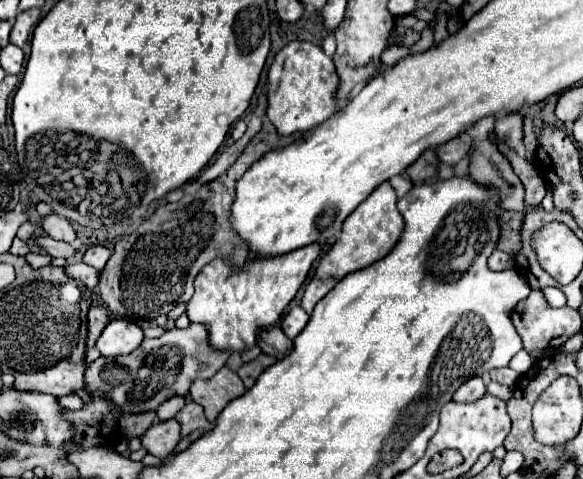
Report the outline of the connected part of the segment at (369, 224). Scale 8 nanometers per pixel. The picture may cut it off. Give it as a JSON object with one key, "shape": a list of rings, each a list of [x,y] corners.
{"shape":[[[385,182],[385,184],[381,184],[381,186],[377,186],[373,190],[373,196],[369,196],[369,200],[365,200],[365,204],[357,206],[357,210],[349,214],[349,220],[345,220],[343,232],[341,232],[339,240],[319,260],[319,264],[315,268],[315,274],[313,274],[311,282],[307,284],[305,294],[303,294],[303,304],[301,306],[305,308],[305,312],[311,314],[313,308],[315,308],[315,304],[337,282],[341,282],[347,274],[357,272],[357,270],[363,270],[363,268],[375,264],[377,260],[385,258],[397,246],[403,228],[405,228],[405,222],[403,222],[403,216],[397,210],[397,194],[391,188],[391,184]]]}

